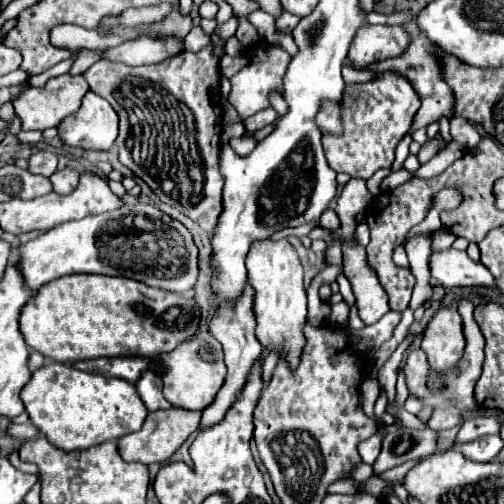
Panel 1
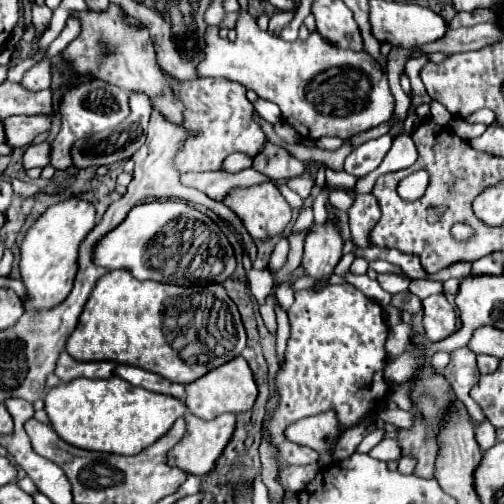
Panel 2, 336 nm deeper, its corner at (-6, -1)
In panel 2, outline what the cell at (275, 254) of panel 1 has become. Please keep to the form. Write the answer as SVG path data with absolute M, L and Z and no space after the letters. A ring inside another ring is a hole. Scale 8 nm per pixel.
M274 182L232 188L222 202L240 216L254 240L266 240L282 234L286 224L292 220L290 204L278 192Z

